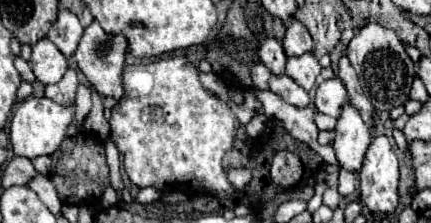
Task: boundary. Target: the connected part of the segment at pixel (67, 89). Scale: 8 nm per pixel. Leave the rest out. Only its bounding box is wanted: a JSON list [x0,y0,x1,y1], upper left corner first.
[45,68,79,106]

